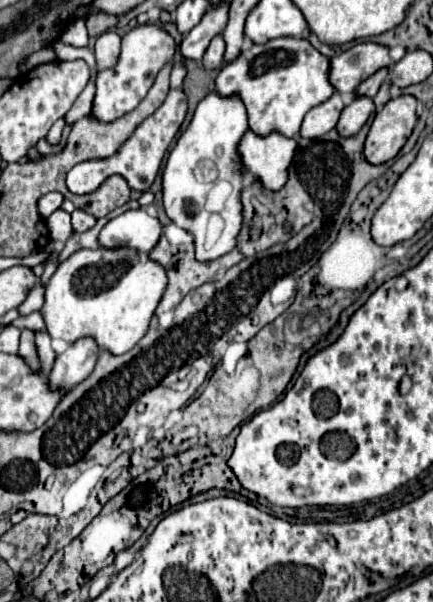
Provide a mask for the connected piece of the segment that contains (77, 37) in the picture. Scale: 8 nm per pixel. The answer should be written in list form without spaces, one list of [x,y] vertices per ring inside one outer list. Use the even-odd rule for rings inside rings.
[[[79,17],[79,19],[71,21],[71,25],[63,31],[63,35],[59,39],[61,39],[61,43],[71,45],[71,47],[87,47],[89,37],[87,37],[87,29],[85,29],[85,19]]]

